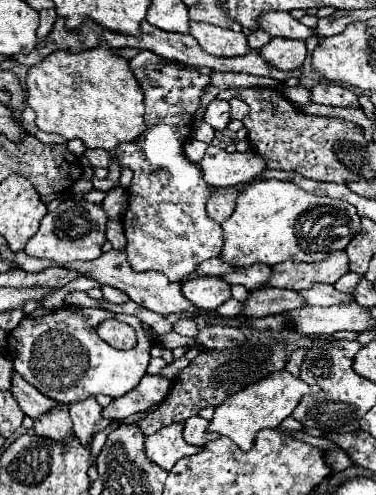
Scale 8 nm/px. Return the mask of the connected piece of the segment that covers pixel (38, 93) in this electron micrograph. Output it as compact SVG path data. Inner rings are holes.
M107 45L81 53L55 51L27 75L27 103L37 113L35 125L45 133L57 133L63 139L81 139L87 149L105 149L109 153L109 179L117 181L115 151L125 141L135 141L145 133L143 89L129 69L129 61L113 53Z

